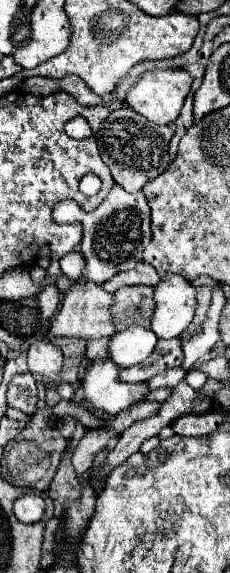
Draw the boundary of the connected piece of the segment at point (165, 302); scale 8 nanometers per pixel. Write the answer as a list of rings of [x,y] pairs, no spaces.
[[[168,274],[154,288],[156,312],[152,330],[158,338],[180,336],[196,312],[196,288],[178,274]]]

